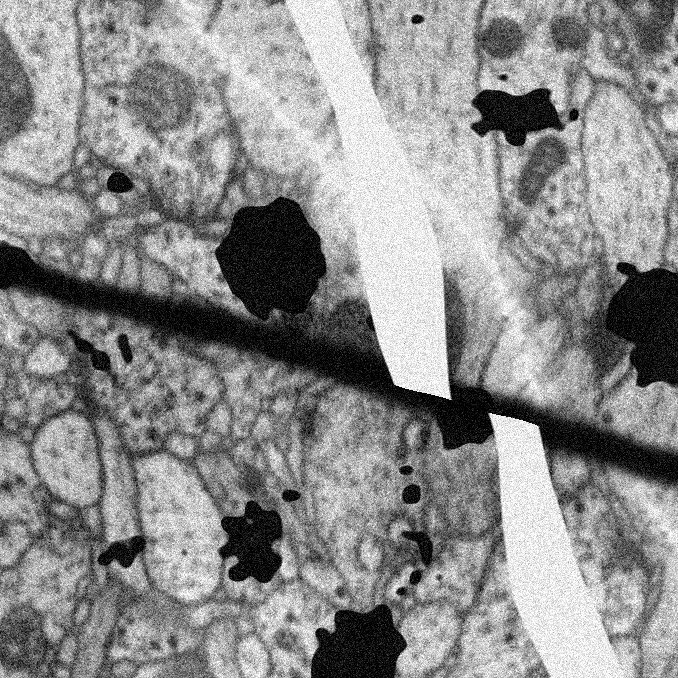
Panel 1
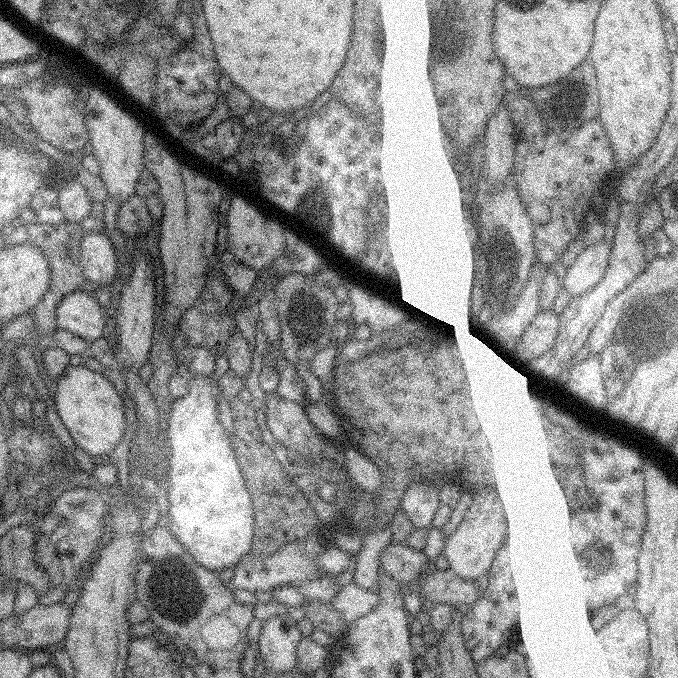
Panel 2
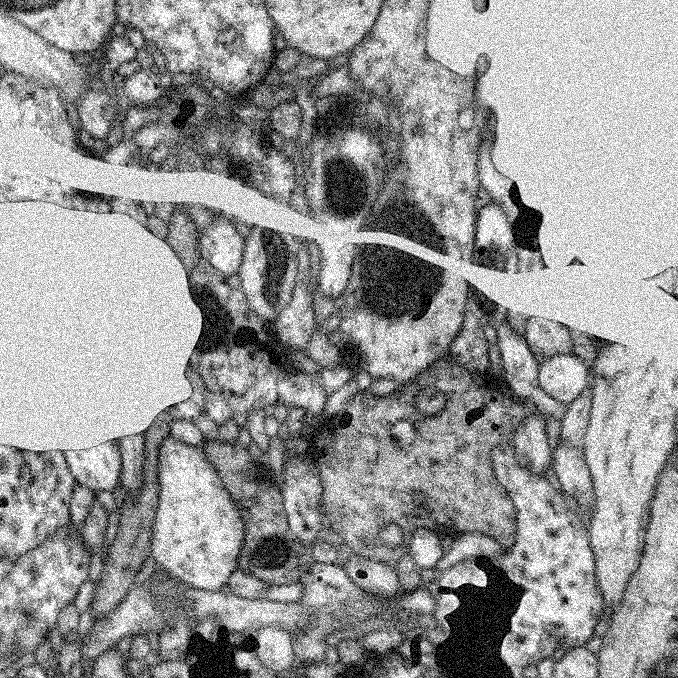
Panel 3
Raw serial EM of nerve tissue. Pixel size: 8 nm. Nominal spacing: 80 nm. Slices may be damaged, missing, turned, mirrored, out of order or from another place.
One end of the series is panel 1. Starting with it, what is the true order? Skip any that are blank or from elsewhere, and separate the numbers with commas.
1, 3, 2

